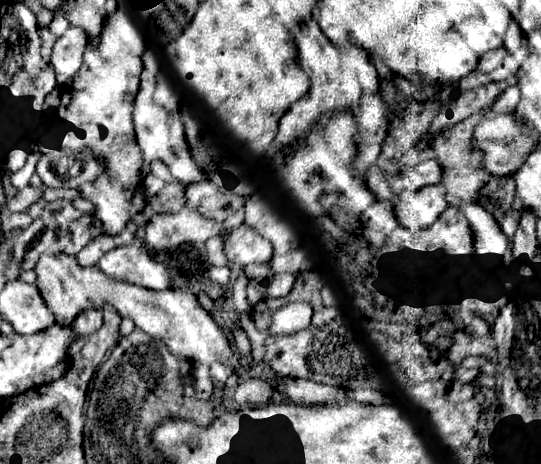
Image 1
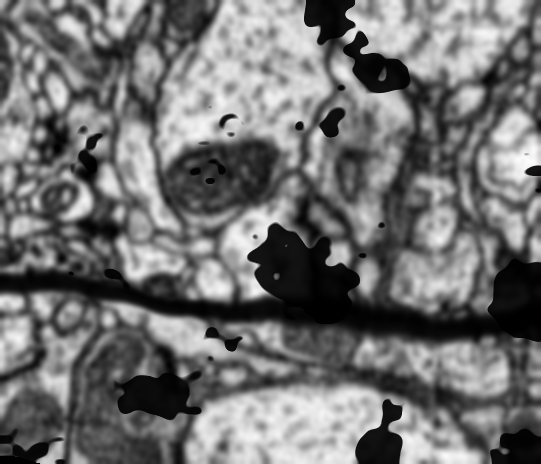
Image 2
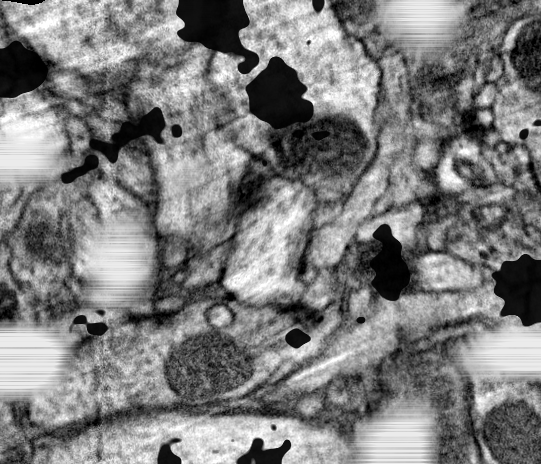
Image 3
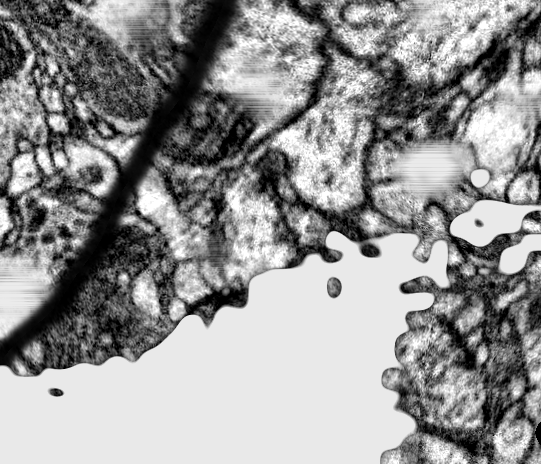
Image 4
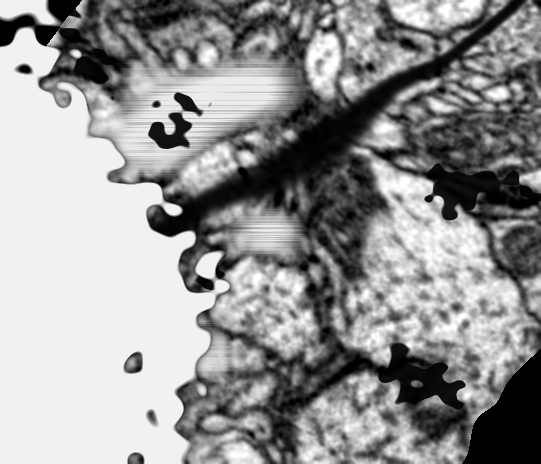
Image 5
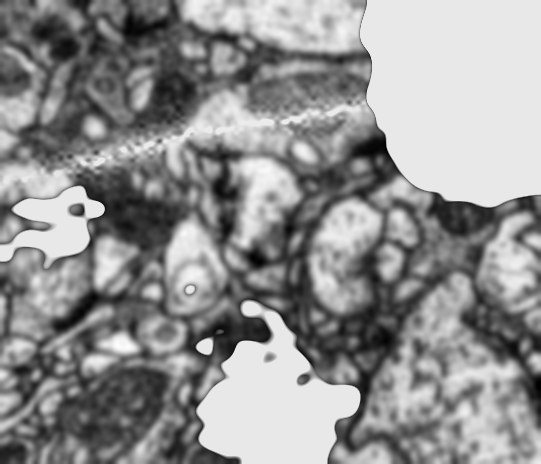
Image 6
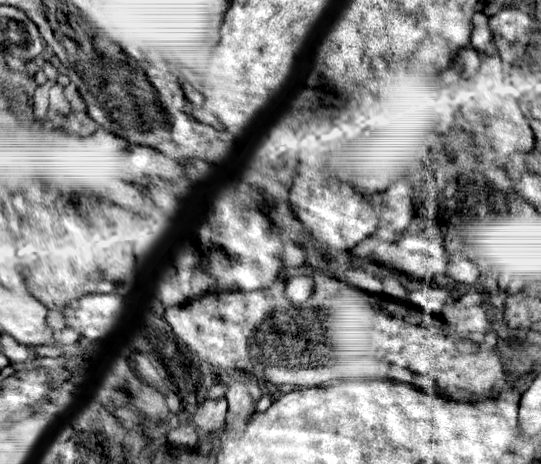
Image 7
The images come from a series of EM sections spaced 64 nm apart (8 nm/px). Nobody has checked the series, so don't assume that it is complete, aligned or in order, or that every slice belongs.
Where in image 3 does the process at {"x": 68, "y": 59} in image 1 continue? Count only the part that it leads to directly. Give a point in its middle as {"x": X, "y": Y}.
{"x": 464, "y": 90}

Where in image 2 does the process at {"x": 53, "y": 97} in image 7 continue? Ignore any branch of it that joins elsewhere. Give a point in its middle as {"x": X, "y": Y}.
{"x": 45, "y": 113}

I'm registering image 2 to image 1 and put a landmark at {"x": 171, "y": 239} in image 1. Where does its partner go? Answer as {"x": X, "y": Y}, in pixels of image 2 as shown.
{"x": 147, "y": 274}

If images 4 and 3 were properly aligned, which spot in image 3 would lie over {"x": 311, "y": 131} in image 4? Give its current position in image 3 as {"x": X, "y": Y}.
{"x": 216, "y": 155}

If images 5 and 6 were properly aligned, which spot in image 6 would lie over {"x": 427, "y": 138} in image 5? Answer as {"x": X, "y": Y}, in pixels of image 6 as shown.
{"x": 136, "y": 373}

